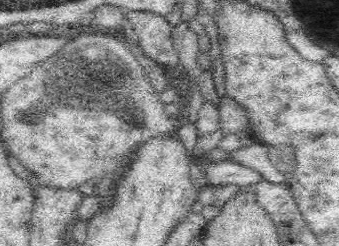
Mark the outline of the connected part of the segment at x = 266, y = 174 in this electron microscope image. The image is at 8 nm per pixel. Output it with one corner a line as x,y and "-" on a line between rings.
259,142
243,147
239,151
233,151
231,162
249,167
261,174
262,180
275,183
277,185
289,185
288,175
283,174
273,166
269,159
269,147

